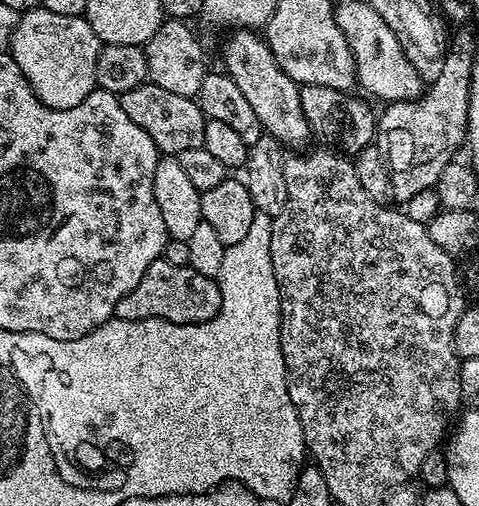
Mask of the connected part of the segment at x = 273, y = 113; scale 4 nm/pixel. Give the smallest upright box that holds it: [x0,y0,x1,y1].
[223,28,300,138]

